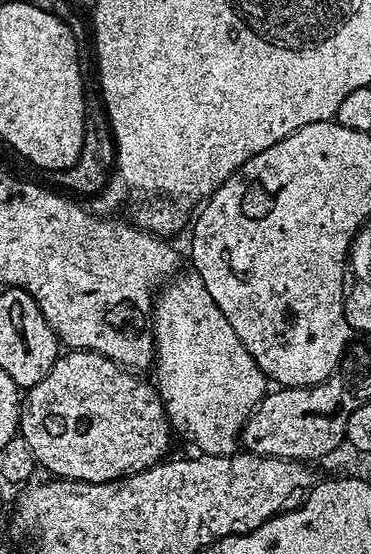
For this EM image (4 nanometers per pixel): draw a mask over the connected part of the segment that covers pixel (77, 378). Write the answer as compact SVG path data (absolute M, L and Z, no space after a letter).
M69 350L62 353L51 368L51 372L47 372L47 376L43 376L43 380L39 380L39 384L28 387L27 397L23 402L19 434L30 444L31 452L34 453L36 458L36 465L41 470L50 470L53 473L50 475L57 478L71 478L74 482L113 482L117 478L124 478L127 474L137 474L141 470L156 466L168 455L165 453L169 450L170 421L165 413L165 405L161 401L157 386L152 381L144 382L141 378L144 377L130 372L118 362L112 362L107 356L103 356L94 350Z

